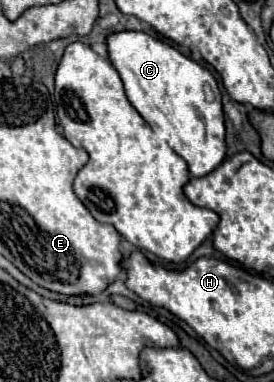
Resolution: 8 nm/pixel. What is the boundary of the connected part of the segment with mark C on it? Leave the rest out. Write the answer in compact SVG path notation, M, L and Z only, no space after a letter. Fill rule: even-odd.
M142 31L110 33L106 37L106 45L110 63L124 83L128 101L152 131L188 163L192 177L204 177L214 171L226 155L222 99L214 75L196 61L184 57L172 45ZM206 85L210 85L214 93L212 101L206 101Z

